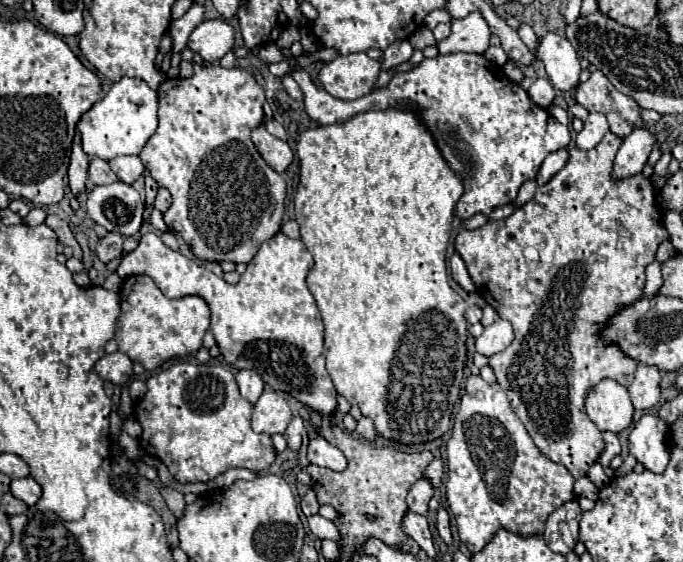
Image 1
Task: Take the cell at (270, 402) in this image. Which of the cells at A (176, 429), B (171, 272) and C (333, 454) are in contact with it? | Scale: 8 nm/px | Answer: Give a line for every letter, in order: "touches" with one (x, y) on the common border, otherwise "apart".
A: touches (251, 425)
B: touches (272, 387)
C: apart

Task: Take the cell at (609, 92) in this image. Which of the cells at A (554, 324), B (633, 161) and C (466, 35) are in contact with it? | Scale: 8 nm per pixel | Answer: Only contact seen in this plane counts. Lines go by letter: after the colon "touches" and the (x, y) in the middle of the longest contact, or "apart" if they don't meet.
A: touches (616, 134)
B: touches (633, 129)
C: apart

